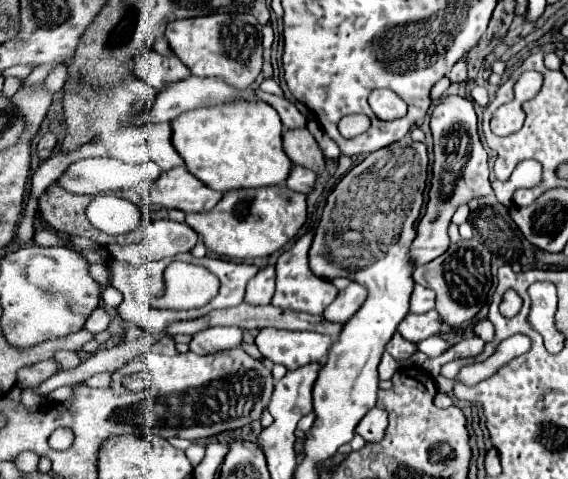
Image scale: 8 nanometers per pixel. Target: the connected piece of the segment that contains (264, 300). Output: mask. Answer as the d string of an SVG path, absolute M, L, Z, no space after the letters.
M274 265L270 267L264 267L262 273L258 273L250 285L246 287L246 297L244 301L248 305L254 305L254 307L260 307L260 305L268 305L272 295L274 295Z

